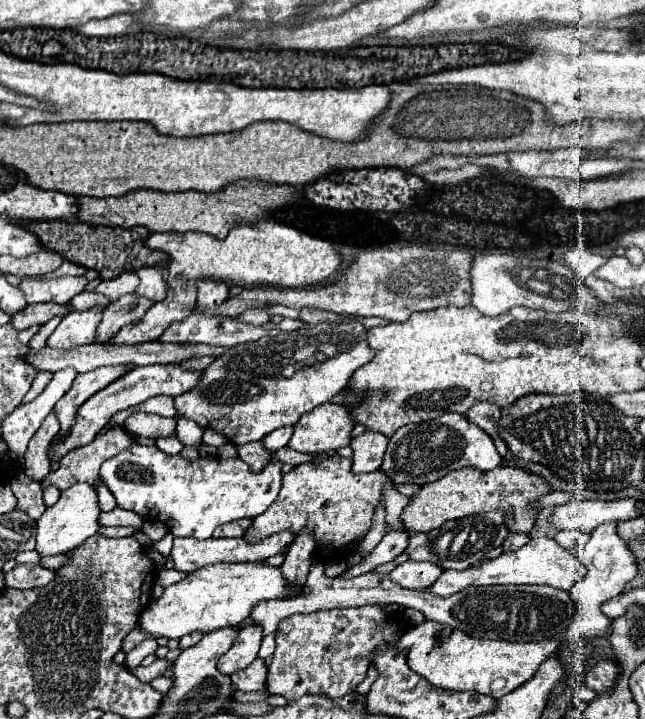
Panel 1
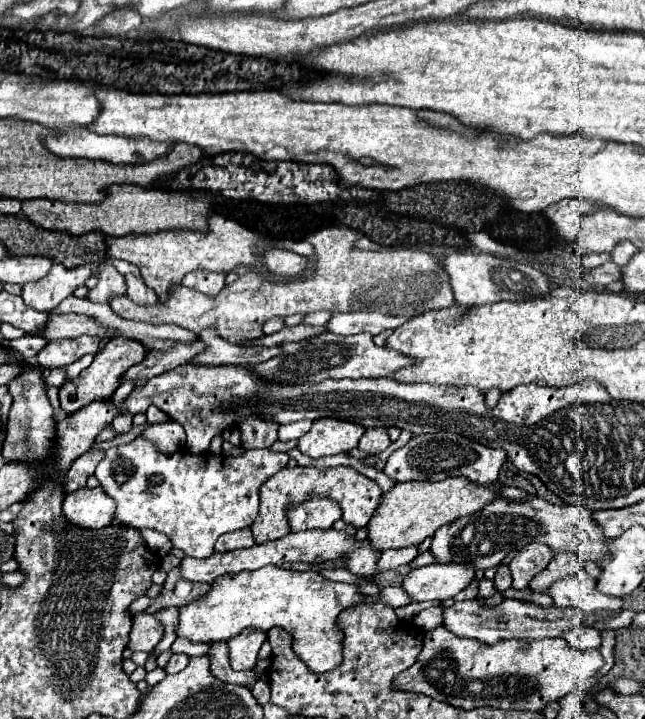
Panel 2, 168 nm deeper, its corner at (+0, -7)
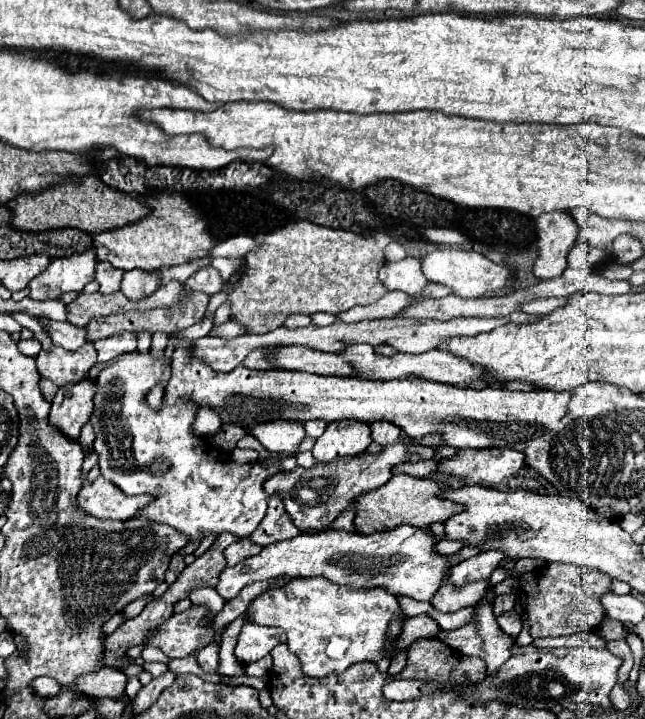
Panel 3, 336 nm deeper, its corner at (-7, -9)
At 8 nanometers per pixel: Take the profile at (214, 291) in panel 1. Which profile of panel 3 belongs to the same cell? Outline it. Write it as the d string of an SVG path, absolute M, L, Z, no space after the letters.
M213 266L197 270L193 276L189 276L189 280L185 284L189 288L193 288L193 290L199 290L199 292L209 290L205 294L215 294L215 292L219 292L223 288L223 280L221 280L219 272Z

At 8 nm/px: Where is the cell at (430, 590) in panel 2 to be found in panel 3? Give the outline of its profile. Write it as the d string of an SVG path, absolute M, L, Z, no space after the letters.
M487 550L481 552L461 564L455 564L449 570L449 578L445 580L445 584L453 584L453 586L463 586L465 582L473 582L473 580L485 580L489 578L489 574L505 560L505 554L501 554L501 550Z

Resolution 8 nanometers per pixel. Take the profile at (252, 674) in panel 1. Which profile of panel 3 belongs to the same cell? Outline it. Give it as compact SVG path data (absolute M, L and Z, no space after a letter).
M209 644L201 652L197 652L197 664L203 668L203 672L215 672L219 664L219 648L217 644Z

